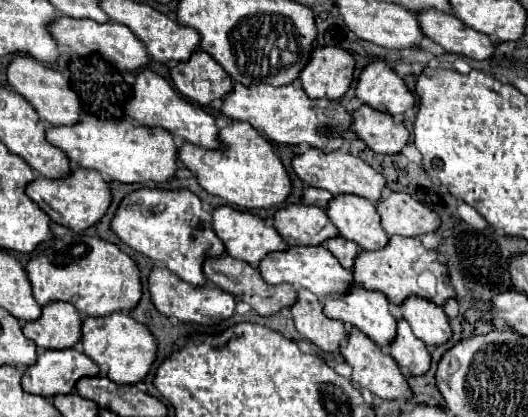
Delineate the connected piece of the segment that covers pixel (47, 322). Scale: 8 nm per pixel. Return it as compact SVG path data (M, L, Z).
M52 302L42 308L40 320L32 320L22 326L26 338L30 338L40 350L72 348L80 340L82 316L72 304Z

